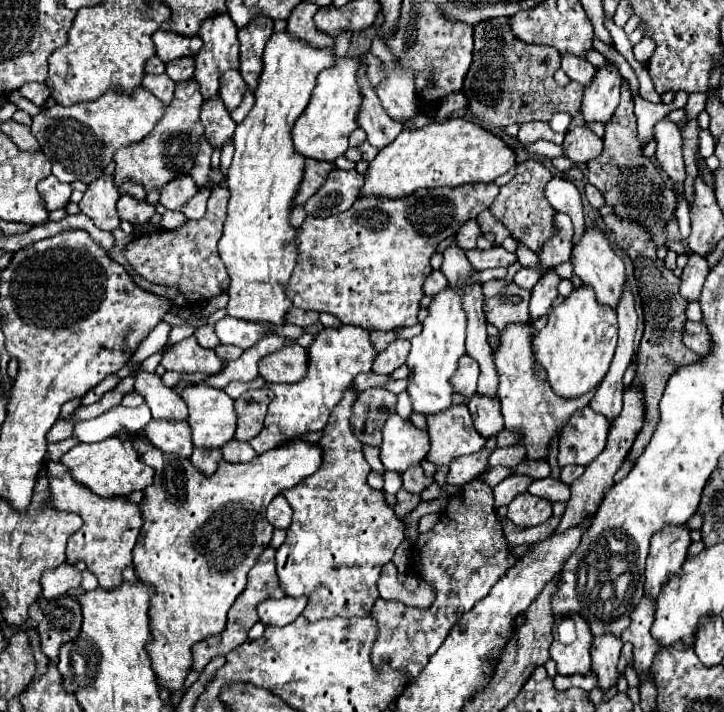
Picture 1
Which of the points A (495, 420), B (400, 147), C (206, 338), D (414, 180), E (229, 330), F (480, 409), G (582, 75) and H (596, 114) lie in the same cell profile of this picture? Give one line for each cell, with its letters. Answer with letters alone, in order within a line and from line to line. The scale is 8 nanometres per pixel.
A F
B D
C
E
G
H

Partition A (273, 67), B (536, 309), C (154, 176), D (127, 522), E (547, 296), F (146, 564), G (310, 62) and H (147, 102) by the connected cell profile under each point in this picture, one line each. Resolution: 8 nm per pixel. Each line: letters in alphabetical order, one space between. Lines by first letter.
A G
B E
C
D
F
H

